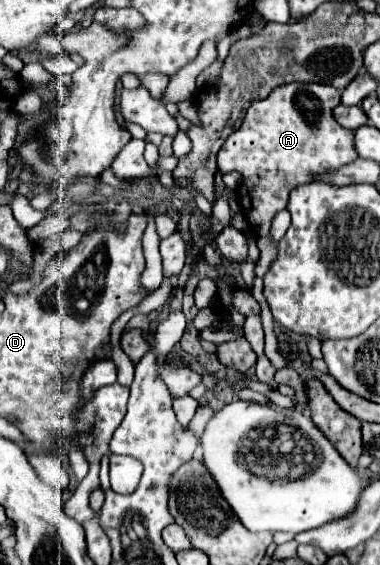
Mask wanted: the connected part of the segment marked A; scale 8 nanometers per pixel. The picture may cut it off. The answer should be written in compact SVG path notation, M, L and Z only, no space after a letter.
M283 84L265 100L249 106L241 128L235 130L219 150L219 172L227 174L229 170L237 170L243 176L237 198L247 222L259 238L257 248L261 256L255 266L257 278L263 278L277 258L277 242L269 240L269 228L273 216L287 206L289 192L303 182L311 182L311 174L337 170L357 158L353 132L339 126L331 114L339 102L341 92L329 84Z

